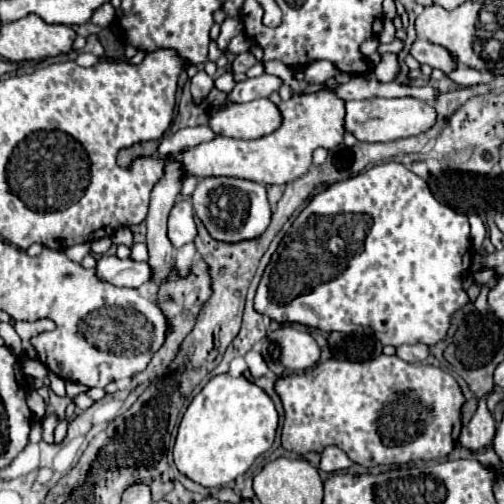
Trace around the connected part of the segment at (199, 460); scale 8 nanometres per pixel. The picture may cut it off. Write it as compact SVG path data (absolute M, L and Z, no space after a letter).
M217 375L193 397L181 419L173 449L175 465L183 475L203 487L221 487L243 475L273 445L277 425L275 403L259 385L243 375Z

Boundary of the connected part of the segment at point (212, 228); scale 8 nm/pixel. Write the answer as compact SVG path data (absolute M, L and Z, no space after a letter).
M203 177L199 179L191 195L191 203L193 203L197 217L203 221L203 225L211 233L211 237L219 241L227 241L227 243L255 239L267 229L271 221L271 209L269 209L265 185L247 181L247 179Z

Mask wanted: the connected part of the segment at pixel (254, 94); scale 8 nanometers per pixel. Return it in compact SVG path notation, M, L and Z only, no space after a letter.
M263 73L261 77L255 79L245 79L241 83L237 83L233 87L233 91L227 93L225 103L247 103L253 99L261 99L261 97L269 97L273 91L277 91L281 87L281 79L275 75L267 75Z

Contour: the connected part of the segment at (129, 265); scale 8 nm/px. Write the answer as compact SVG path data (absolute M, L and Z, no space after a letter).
M101 257L97 261L97 273L101 279L119 287L141 287L151 279L151 265L147 261L137 263L133 259Z

